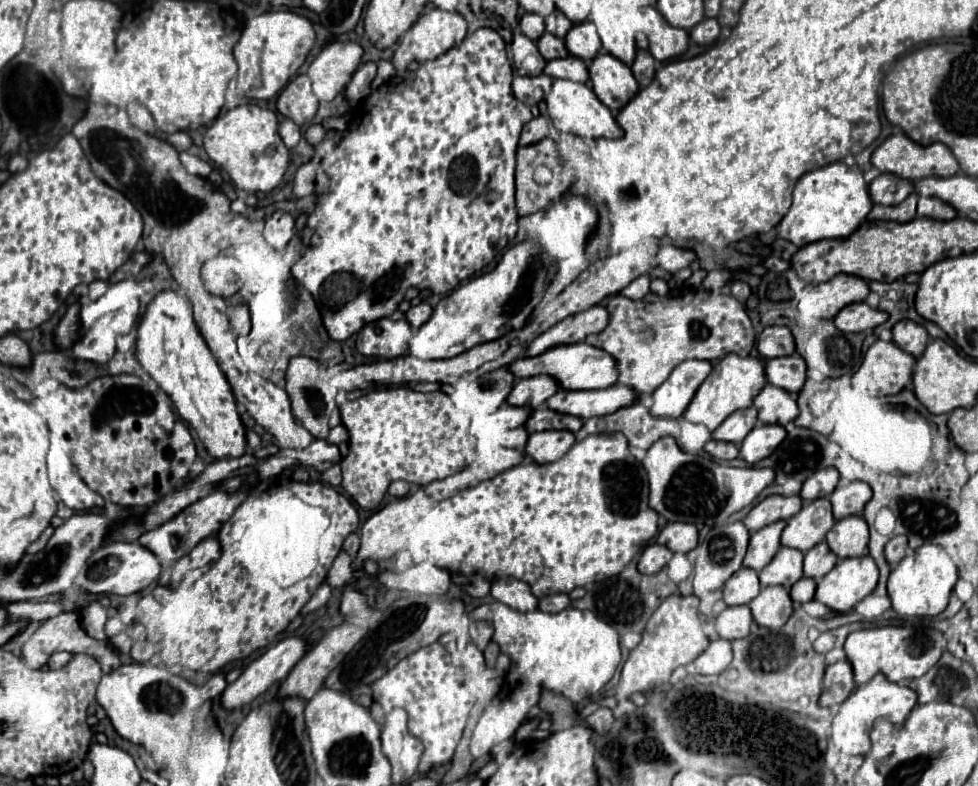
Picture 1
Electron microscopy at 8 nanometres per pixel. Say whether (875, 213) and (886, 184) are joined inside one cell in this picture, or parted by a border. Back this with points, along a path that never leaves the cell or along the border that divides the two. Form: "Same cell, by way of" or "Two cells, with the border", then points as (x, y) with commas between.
Two cells, with the border (873, 204), (879, 204), (882, 206), (896, 206), (896, 204), (902, 203), (904, 200), (906, 200), (906, 198), (908, 198), (910, 194), (916, 192)

